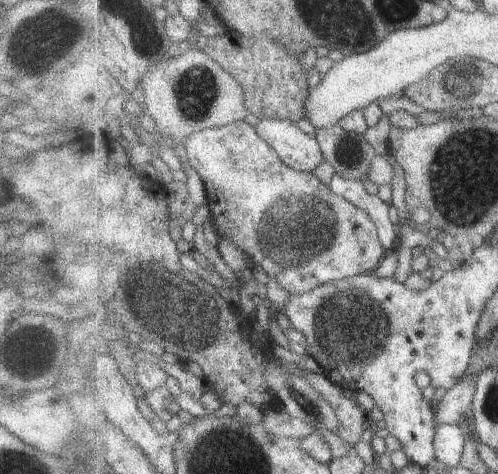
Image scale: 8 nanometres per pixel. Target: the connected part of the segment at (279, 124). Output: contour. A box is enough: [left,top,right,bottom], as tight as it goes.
[255,119,325,172]

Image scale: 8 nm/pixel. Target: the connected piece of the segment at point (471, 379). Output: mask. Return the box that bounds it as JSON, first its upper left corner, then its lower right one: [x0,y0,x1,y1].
[436,374,480,444]

